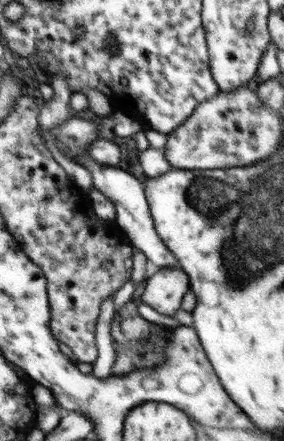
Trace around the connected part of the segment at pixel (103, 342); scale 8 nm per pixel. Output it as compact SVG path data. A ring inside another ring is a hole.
M114 295L102 302L96 325L95 345L98 349L98 358L93 365L92 373L97 379L112 375L111 370L117 354L112 344L113 338L111 338L111 324L115 317L113 298Z

